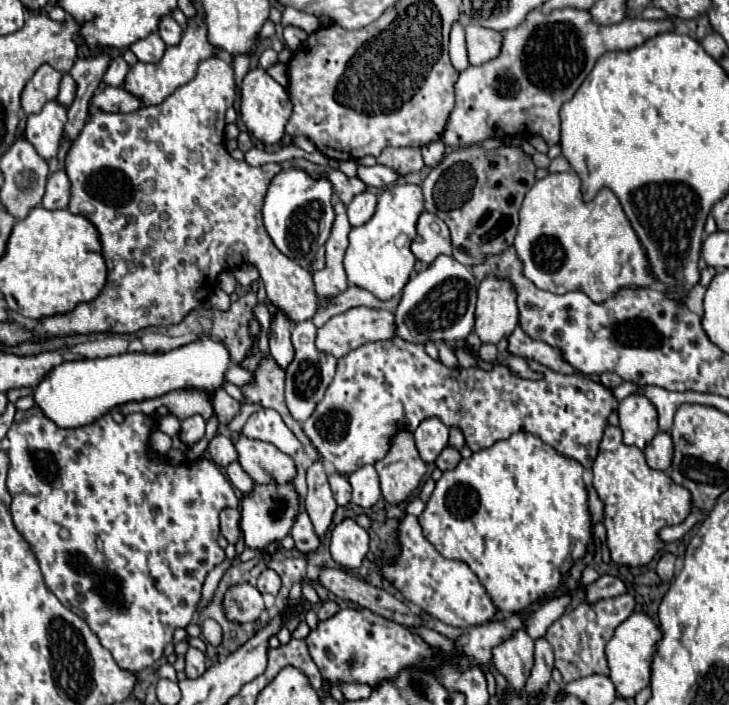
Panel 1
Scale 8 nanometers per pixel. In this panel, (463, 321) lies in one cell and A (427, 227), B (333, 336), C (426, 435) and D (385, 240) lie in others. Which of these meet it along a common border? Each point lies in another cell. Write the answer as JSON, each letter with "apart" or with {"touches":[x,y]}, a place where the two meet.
{"A":{"touches":[437,256]},"B":{"touches":[393,324]},"C":"apart","D":{"touches":[405,284]}}

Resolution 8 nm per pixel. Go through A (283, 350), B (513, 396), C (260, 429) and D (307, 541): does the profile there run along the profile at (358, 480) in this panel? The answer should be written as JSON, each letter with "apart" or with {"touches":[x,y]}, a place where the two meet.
{"A":"apart","B":{"touches":[360,467]},"C":"apart","D":"apart"}

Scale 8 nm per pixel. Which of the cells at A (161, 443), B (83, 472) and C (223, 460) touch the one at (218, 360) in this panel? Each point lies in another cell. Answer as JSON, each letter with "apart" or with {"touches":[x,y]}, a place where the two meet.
{"A":"apart","B":{"touches":[64,427]},"C":"apart"}

